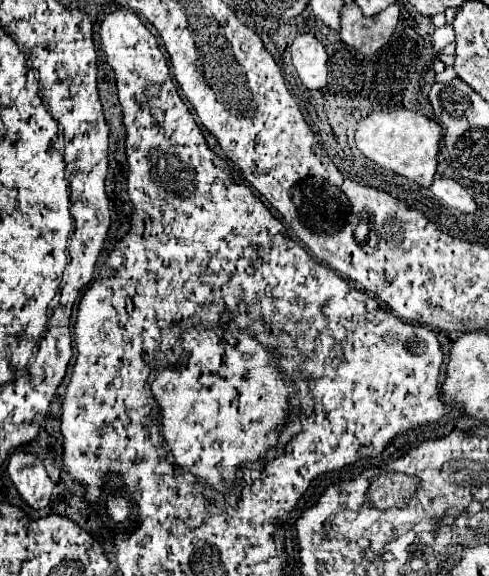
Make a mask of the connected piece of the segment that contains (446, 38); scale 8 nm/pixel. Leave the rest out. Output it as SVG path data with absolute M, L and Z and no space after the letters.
M449 23L443 25L443 27L439 27L439 29L435 29L435 41L433 41L433 51L435 51L435 55L439 55L441 49L443 49L445 45L453 43L453 41L455 41L455 31L453 31L453 27L451 27Z

